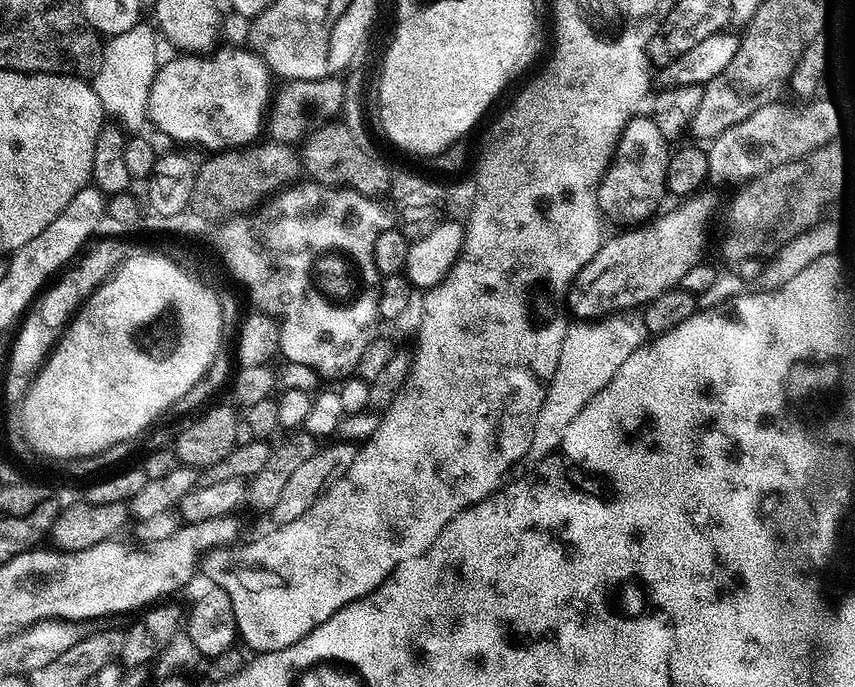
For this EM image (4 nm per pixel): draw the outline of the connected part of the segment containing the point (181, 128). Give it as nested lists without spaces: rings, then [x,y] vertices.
[[[220,46],[211,54],[180,54],[177,55],[177,60],[172,60],[169,64],[161,63],[149,92],[148,120],[152,124],[156,123],[156,128],[162,135],[169,136],[172,140],[181,140],[184,144],[209,148],[207,151],[212,154],[220,154],[225,150],[244,150],[255,145],[261,139],[260,131],[266,128],[270,101],[274,96],[274,76],[261,56],[244,48]]]

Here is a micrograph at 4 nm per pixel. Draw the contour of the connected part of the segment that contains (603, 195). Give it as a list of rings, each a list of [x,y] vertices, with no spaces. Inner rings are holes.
[[[636,114],[631,117],[622,130],[612,161],[594,189],[596,205],[607,219],[609,216],[624,224],[620,226],[636,226],[657,211],[655,208],[660,204],[660,194],[665,191],[664,178],[668,172],[670,151],[667,147],[669,145],[658,126],[652,123],[651,115]]]

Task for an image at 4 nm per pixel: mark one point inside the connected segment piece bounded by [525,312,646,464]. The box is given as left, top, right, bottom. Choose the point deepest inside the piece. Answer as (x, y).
(591, 353)

